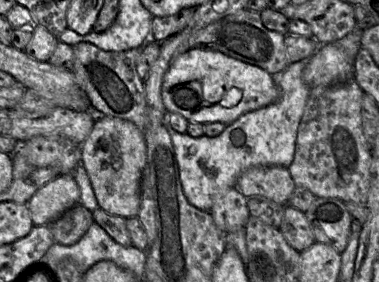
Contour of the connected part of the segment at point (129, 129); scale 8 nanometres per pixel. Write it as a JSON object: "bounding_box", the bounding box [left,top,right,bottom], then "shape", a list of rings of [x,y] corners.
{"bounding_box":[81,115,146,217],"shape":[[[99,115],[90,134],[81,144],[81,150],[81,164],[89,176],[99,207],[119,217],[137,217],[146,166],[143,132],[128,120]]]}

